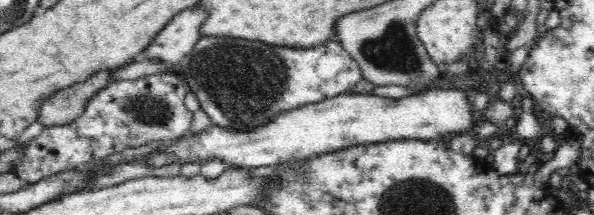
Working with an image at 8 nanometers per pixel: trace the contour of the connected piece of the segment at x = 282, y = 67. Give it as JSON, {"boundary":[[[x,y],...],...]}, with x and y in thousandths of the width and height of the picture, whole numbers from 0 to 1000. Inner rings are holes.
{"boundary":[[[345,163],[295,326],[330,437],[357,577],[397,614],[439,595],[470,526],[591,428],[611,372],[604,298],[567,186],[527,223],[476,223]],[[446,223],[449,260],[439,251]]]}

